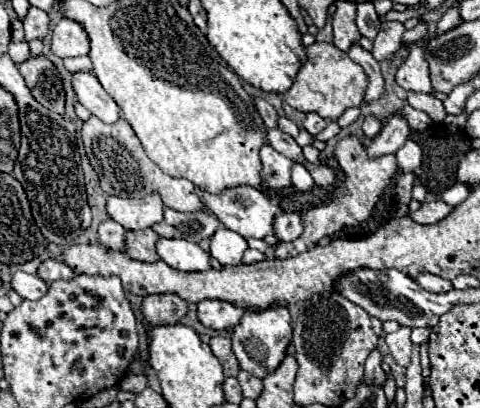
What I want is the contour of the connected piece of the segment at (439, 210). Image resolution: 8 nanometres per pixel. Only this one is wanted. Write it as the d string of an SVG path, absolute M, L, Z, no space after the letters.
M433 201L433 203L423 203L417 211L413 211L409 217L415 221L415 223L421 223L421 225L433 225L437 221L441 221L443 217L447 217L451 213L453 207L449 207L447 203L443 201Z

